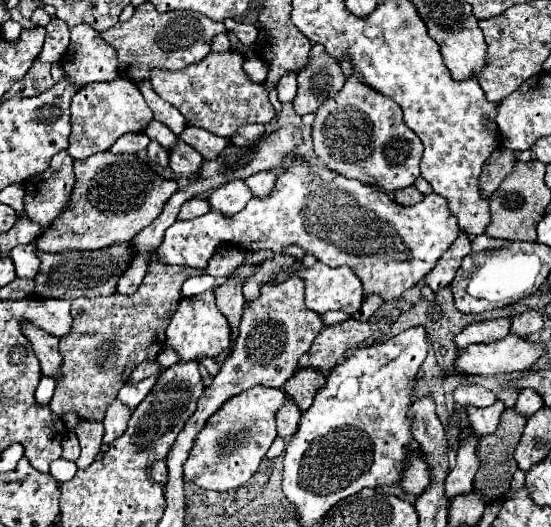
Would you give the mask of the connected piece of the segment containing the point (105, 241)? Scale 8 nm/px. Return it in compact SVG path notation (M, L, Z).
M109 151L95 153L73 165L77 183L71 203L57 221L35 242L45 253L59 251L97 251L113 243L129 243L143 227L147 227L163 209L167 199L177 191L173 179L159 177L137 155L113 155Z

